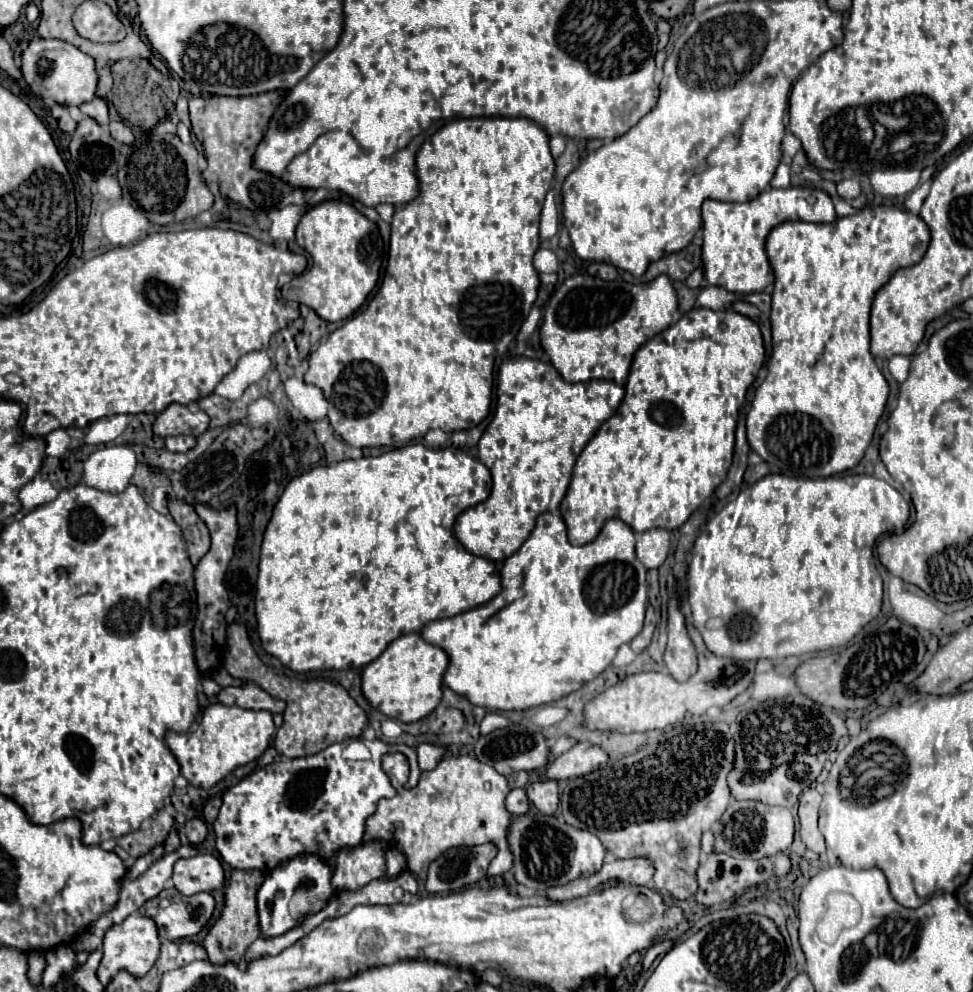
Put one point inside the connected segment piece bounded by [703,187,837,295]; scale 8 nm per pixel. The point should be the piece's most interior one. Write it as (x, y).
(734, 234)

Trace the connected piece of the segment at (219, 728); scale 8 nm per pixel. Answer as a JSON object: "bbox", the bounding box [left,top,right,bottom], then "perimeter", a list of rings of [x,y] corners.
{"bbox":[165,703,275,789],"perimeter":[[[221,703],[209,705],[203,711],[201,725],[195,733],[173,733],[165,735],[165,743],[181,765],[181,775],[201,789],[211,789],[231,771],[263,755],[275,733],[273,715],[269,711],[253,711],[241,707],[227,707]]]}

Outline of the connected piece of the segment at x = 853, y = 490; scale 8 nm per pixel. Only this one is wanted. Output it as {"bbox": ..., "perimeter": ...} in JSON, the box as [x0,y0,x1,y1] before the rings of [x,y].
{"bbox":[687,463,909,661],"perimeter":[[[883,463],[875,465],[873,475],[845,472],[827,478],[812,479],[808,477],[789,477],[783,474],[770,474],[757,481],[755,485],[743,489],[739,497],[727,503],[721,511],[717,511],[701,529],[695,539],[691,551],[691,563],[687,571],[687,593],[693,615],[695,629],[703,635],[707,649],[719,657],[731,657],[739,661],[755,661],[755,659],[777,659],[777,657],[799,657],[805,653],[827,651],[833,647],[843,647],[849,643],[869,621],[873,621],[881,611],[883,599],[883,581],[873,565],[873,547],[879,535],[883,533],[901,533],[909,519],[909,503],[901,497],[901,493],[887,483],[891,477]]]}

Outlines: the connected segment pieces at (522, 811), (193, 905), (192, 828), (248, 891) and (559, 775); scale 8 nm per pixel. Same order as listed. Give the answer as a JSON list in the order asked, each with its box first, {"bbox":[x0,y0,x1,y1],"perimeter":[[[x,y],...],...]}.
[{"bbox":[505,789,529,817],"perimeter":[[[513,789],[507,799],[505,799],[505,807],[509,813],[513,813],[515,817],[519,815],[527,815],[529,813],[529,799],[525,789]]]},{"bbox":[151,889,215,941],"perimeter":[[[164,889],[162,893],[151,903],[159,903],[166,896],[177,894],[183,901],[173,903],[165,909],[157,907],[157,913],[153,915],[153,921],[159,927],[159,937],[165,937],[169,941],[193,937],[197,935],[211,919],[215,911],[215,899],[211,893],[197,893],[191,897],[184,897],[175,889]]]},{"bbox":[185,817,207,845],"perimeter":[[[195,817],[195,819],[189,819],[185,823],[185,837],[189,839],[191,845],[199,845],[205,841],[207,837],[207,827],[205,827],[205,821]]]},{"bbox":[205,869,265,965],"perimeter":[[[233,869],[227,891],[225,891],[225,907],[221,911],[221,917],[215,921],[215,925],[209,929],[209,933],[205,937],[205,949],[207,949],[209,961],[213,965],[225,965],[227,961],[237,965],[243,959],[247,947],[259,937],[255,893],[257,893],[259,885],[263,883],[263,879],[265,879],[265,875],[261,871]]]},{"bbox":[545,743,607,781],"perimeter":[[[577,743],[557,759],[549,761],[545,767],[545,777],[553,781],[567,781],[571,777],[587,775],[607,761],[601,747],[591,743]]]}]

